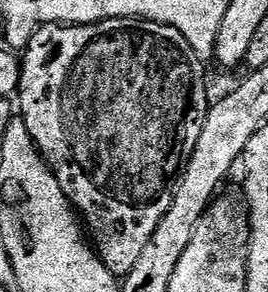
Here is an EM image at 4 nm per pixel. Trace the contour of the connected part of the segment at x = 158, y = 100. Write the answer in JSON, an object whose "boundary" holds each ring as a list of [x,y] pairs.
{"boundary":[[[108,18],[102,22],[88,22],[85,26],[48,22],[33,33],[32,40],[23,51],[19,117],[27,124],[27,132],[31,132],[53,175],[59,180],[59,188],[63,188],[67,200],[83,219],[97,254],[113,274],[124,276],[135,268],[143,248],[147,248],[147,240],[151,240],[151,232],[159,228],[159,220],[167,216],[167,208],[171,208],[171,200],[175,200],[175,192],[179,192],[179,180],[183,180],[187,164],[191,164],[191,152],[195,152],[195,144],[199,144],[199,132],[203,132],[205,118],[209,115],[211,97],[205,87],[205,66],[195,48],[187,44],[183,32],[143,18]]]}

